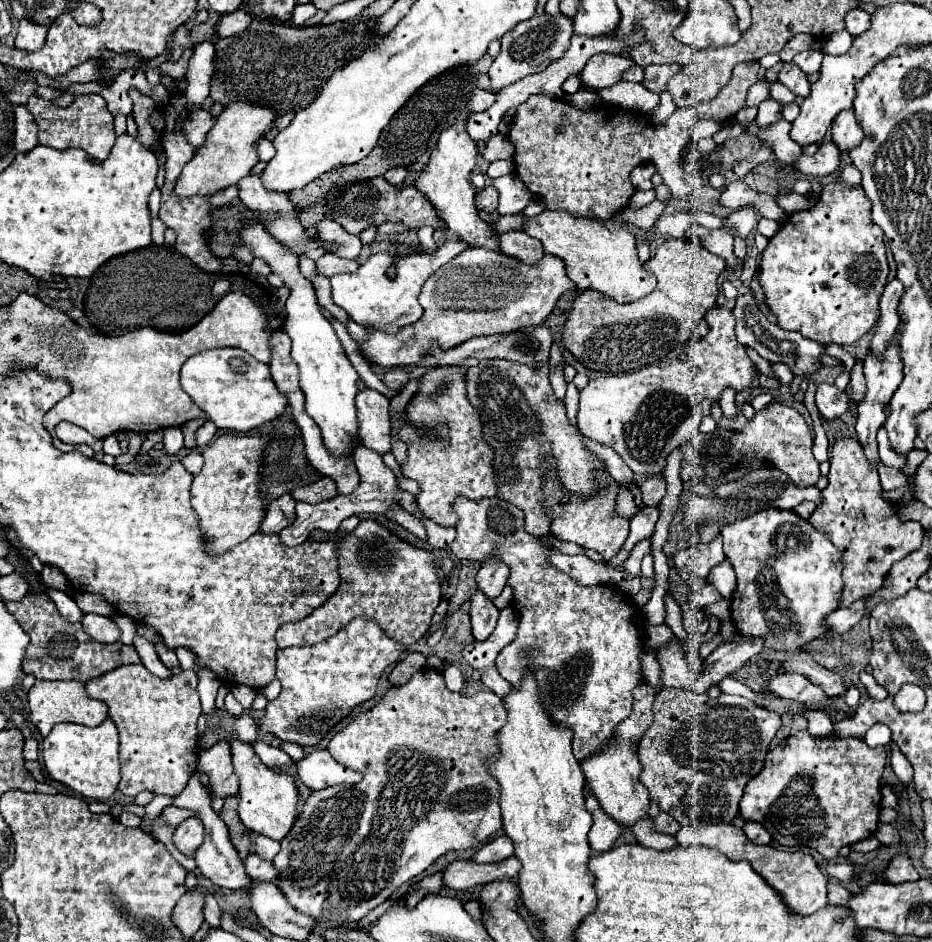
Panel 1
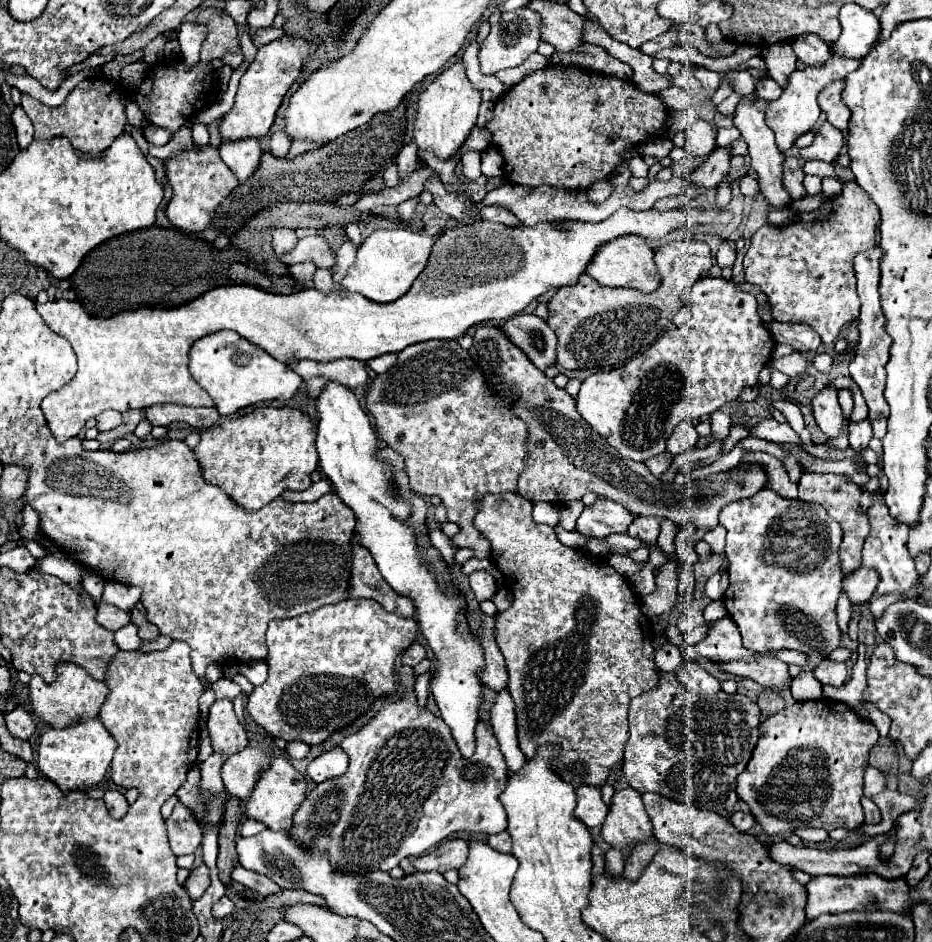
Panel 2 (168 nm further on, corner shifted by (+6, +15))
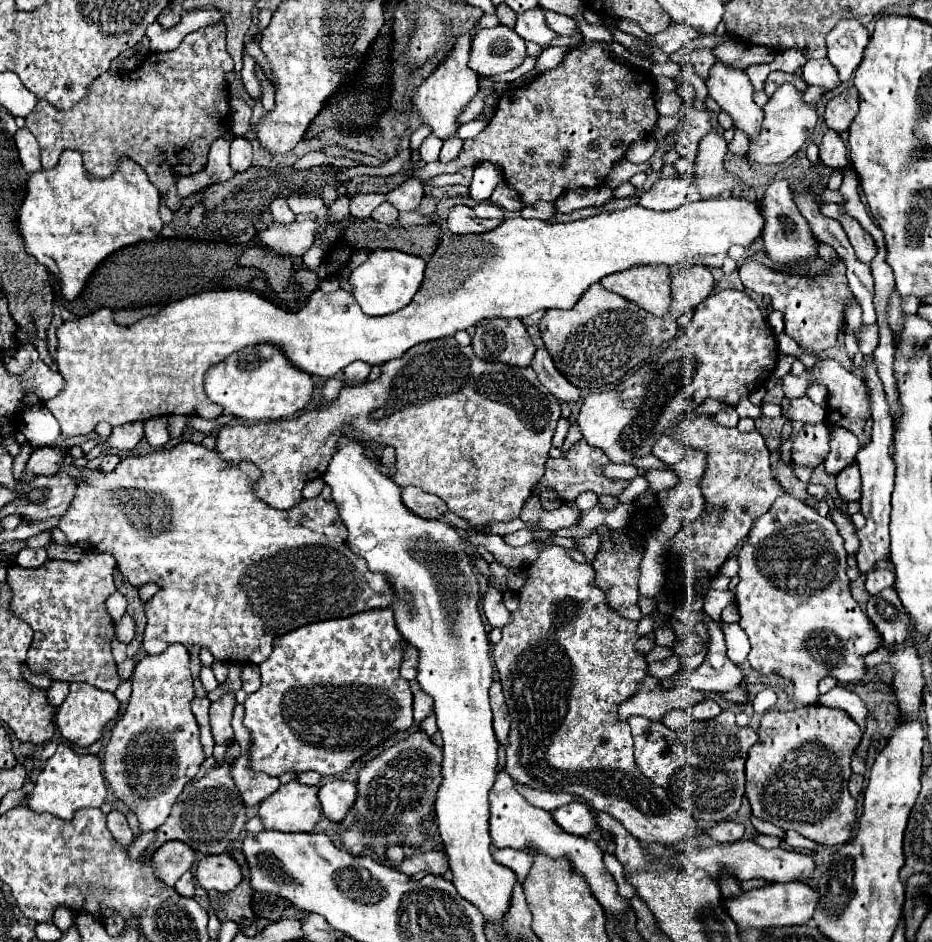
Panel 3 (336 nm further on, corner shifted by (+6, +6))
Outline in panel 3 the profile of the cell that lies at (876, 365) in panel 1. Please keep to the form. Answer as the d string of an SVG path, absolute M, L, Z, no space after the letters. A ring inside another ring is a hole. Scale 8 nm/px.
M855 463L837 475L837 491L841 493L843 501L857 501L861 497L861 475Z

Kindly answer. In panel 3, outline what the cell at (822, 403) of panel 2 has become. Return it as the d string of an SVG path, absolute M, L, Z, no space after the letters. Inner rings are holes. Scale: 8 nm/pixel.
M825 421L825 427L829 431L829 455L825 459L825 471L827 473L839 473L841 469L845 469L847 465L851 465L855 461L855 455L859 451L859 441L853 433L841 429L841 427L835 427L835 425L829 425Z

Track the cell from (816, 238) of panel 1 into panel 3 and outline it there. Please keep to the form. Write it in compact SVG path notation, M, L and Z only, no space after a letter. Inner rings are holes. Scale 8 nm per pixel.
M747 259L739 267L739 277L743 285L749 285L753 291L771 297L773 309L781 311L785 317L785 333L809 353L819 353L837 345L837 335L843 331L847 309L857 303L847 283L847 267L843 259L829 261L829 269L819 275L791 275L773 271L771 267Z

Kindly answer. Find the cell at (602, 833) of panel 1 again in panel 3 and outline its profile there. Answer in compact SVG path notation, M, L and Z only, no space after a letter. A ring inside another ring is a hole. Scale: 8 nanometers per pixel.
M575 801L565 807L559 807L559 809L551 811L551 815L553 815L555 823L571 835L587 837L591 831L599 829L597 819L595 819L595 811L589 809L589 805L583 801Z

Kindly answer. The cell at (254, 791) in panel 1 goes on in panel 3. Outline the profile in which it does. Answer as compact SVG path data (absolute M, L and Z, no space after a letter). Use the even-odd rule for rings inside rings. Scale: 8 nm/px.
M289 781L261 801L259 817L265 829L273 831L311 831L321 815L317 787Z

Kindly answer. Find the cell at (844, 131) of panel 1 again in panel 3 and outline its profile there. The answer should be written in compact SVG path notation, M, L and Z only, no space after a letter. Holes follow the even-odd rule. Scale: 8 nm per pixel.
M847 87L839 95L831 97L825 105L825 123L829 129L837 133L845 133L857 115L857 89Z

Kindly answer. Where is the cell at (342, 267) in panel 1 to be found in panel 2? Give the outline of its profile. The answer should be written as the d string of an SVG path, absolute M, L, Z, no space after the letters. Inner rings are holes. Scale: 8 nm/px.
M323 236L299 238L297 246L303 246L303 248L293 248L291 252L283 254L283 263L297 264L297 262L313 260L321 268L331 268L333 262L335 262L335 254L331 254L327 240Z

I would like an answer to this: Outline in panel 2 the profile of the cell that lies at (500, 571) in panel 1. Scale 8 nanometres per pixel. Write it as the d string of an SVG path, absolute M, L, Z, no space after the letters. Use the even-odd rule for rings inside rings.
M483 570L469 574L469 584L471 584L473 592L475 592L477 602L489 600L489 598L493 598L493 596L495 596L495 592L497 592L495 578L493 578L489 572L483 572Z

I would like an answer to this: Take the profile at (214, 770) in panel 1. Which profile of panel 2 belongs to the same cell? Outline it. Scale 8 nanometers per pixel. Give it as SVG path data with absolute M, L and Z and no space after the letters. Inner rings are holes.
M229 698L213 702L207 718L207 726L215 752L221 752L229 758L233 752L239 752L239 748L245 748L247 732L239 724Z

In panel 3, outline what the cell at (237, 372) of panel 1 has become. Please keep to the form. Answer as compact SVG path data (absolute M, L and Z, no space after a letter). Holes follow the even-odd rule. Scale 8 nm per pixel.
M255 345L229 355L219 365L213 365L205 373L207 397L223 407L223 415L241 421L281 419L305 409L313 395L311 375L295 369L283 353L273 345Z

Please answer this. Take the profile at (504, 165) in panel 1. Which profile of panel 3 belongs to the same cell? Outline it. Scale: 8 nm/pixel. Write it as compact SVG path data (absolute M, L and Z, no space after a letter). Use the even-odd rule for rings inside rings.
M491 163L477 165L473 181L469 185L469 197L475 201L485 201L491 197L491 193L495 191L495 187L501 181L503 181L503 173L499 171L499 167L495 167Z

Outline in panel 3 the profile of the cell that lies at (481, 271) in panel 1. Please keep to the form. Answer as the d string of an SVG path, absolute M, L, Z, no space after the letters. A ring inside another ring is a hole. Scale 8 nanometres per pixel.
M735 197L705 199L673 211L651 211L641 205L633 205L623 211L601 213L569 223L549 223L523 217L503 219L503 223L489 233L451 233L439 237L439 245L427 263L425 279L413 301L401 311L383 317L365 315L357 301L343 289L335 293L323 293L317 289L299 311L279 309L253 291L205 291L173 301L155 315L143 317L129 327L115 323L113 311L103 307L91 315L65 321L57 327L57 365L61 375L67 379L67 387L59 393L59 397L47 401L45 407L59 421L63 437L89 435L99 421L107 421L115 427L131 421L147 421L159 415L199 415L203 419L217 419L223 413L223 407L207 399L203 391L203 375L209 365L223 361L239 349L271 343L281 347L287 359L295 367L301 367L303 373L329 379L353 361L383 365L391 359L399 359L407 349L419 343L453 337L457 331L467 331L489 317L525 317L539 309L571 309L593 283L601 281L605 275L639 263L677 265L699 255L727 253L731 245L749 247L753 239L761 235L763 223L765 219L759 203Z

